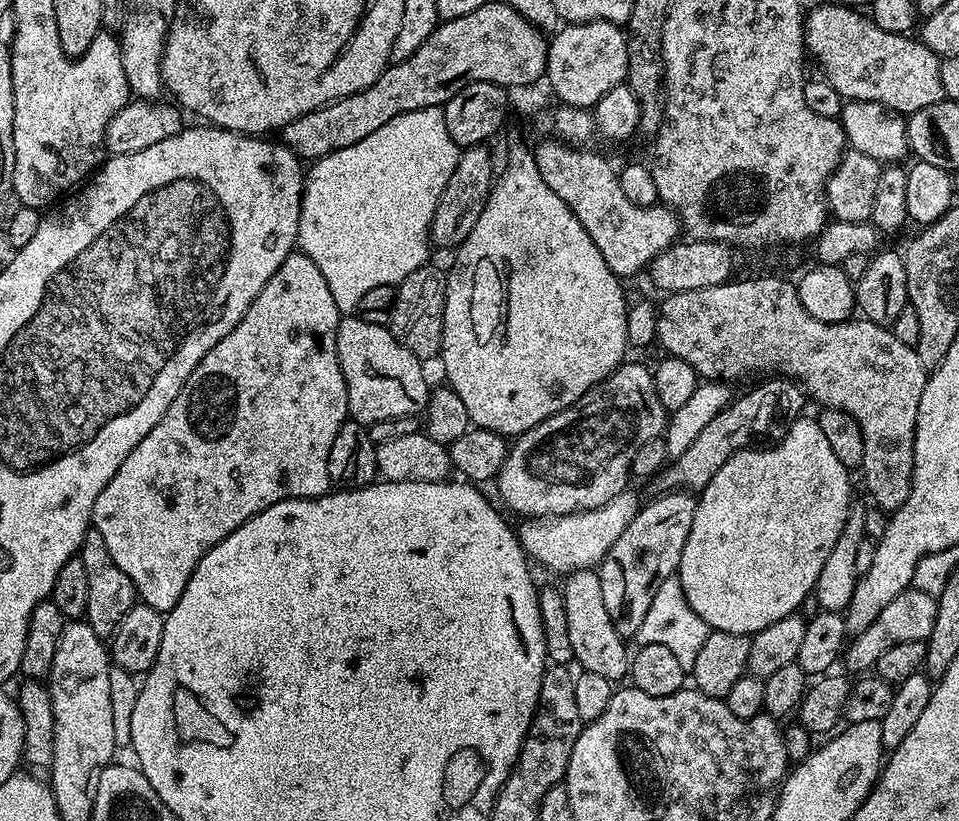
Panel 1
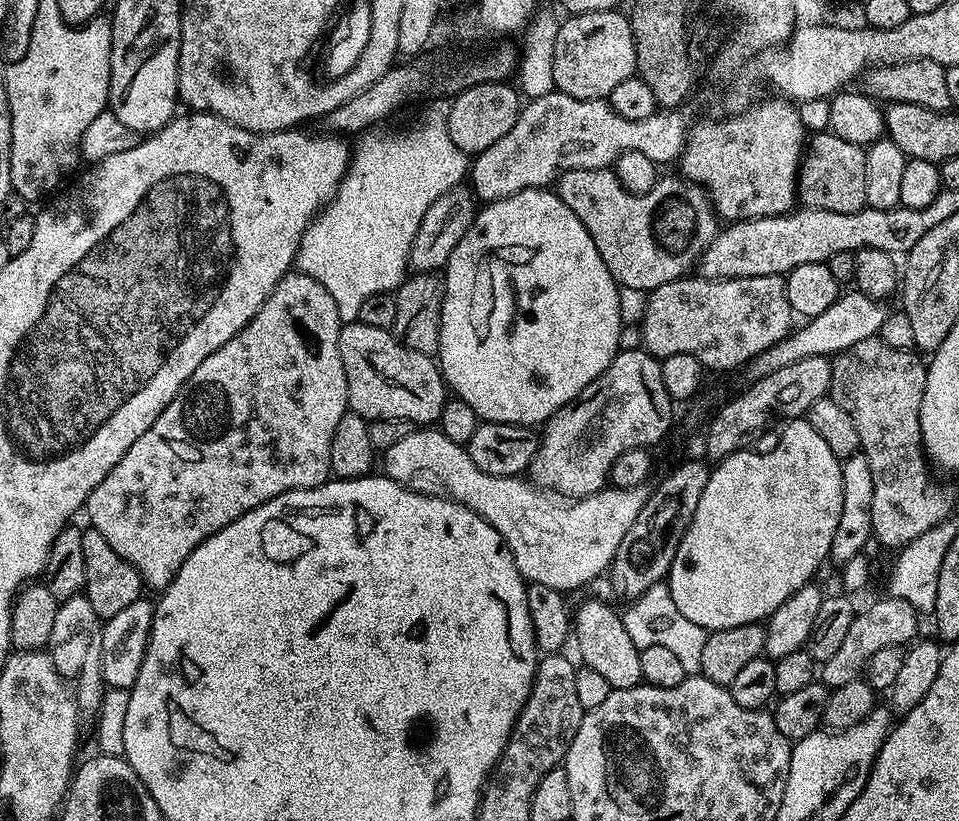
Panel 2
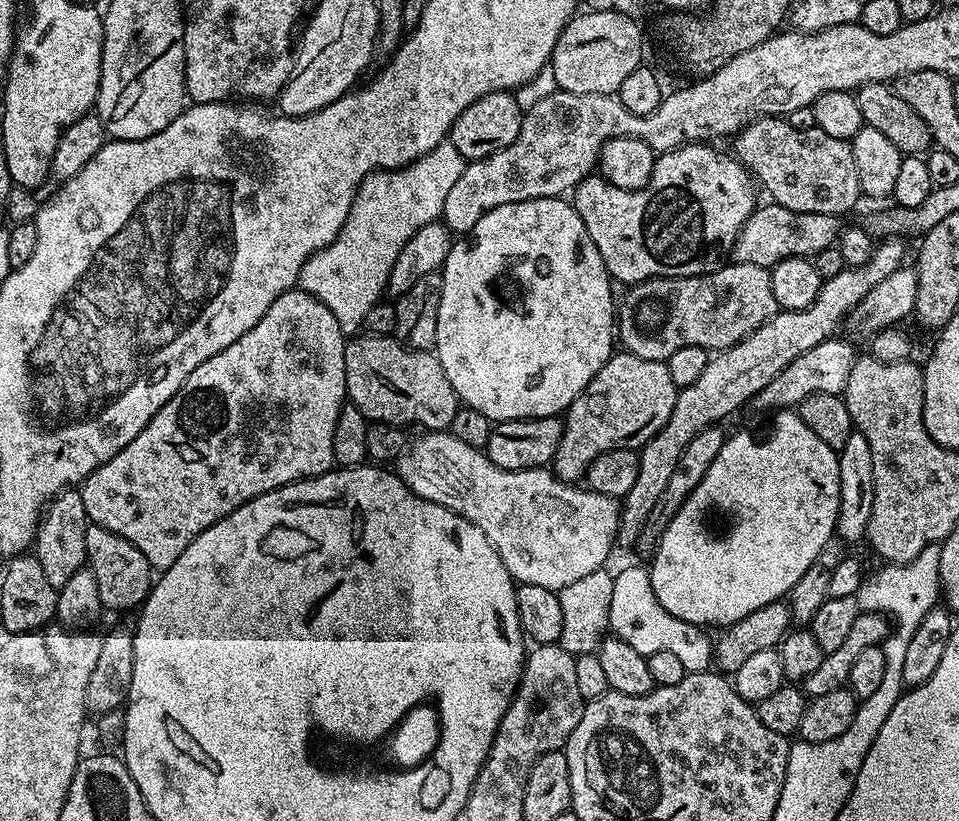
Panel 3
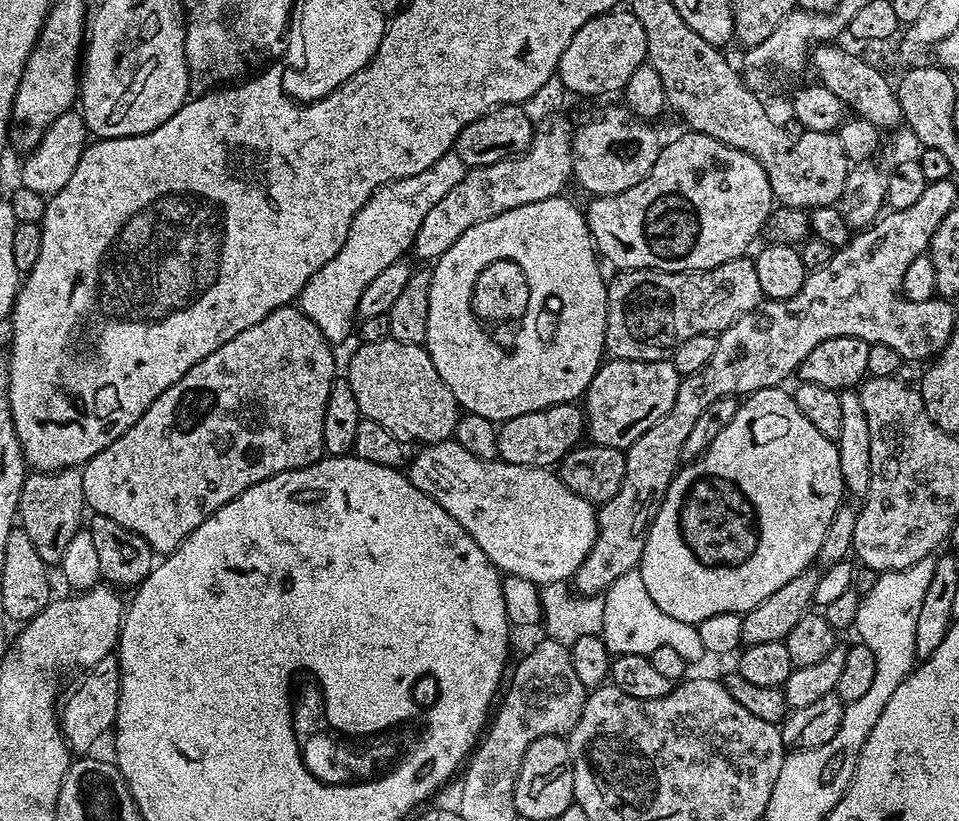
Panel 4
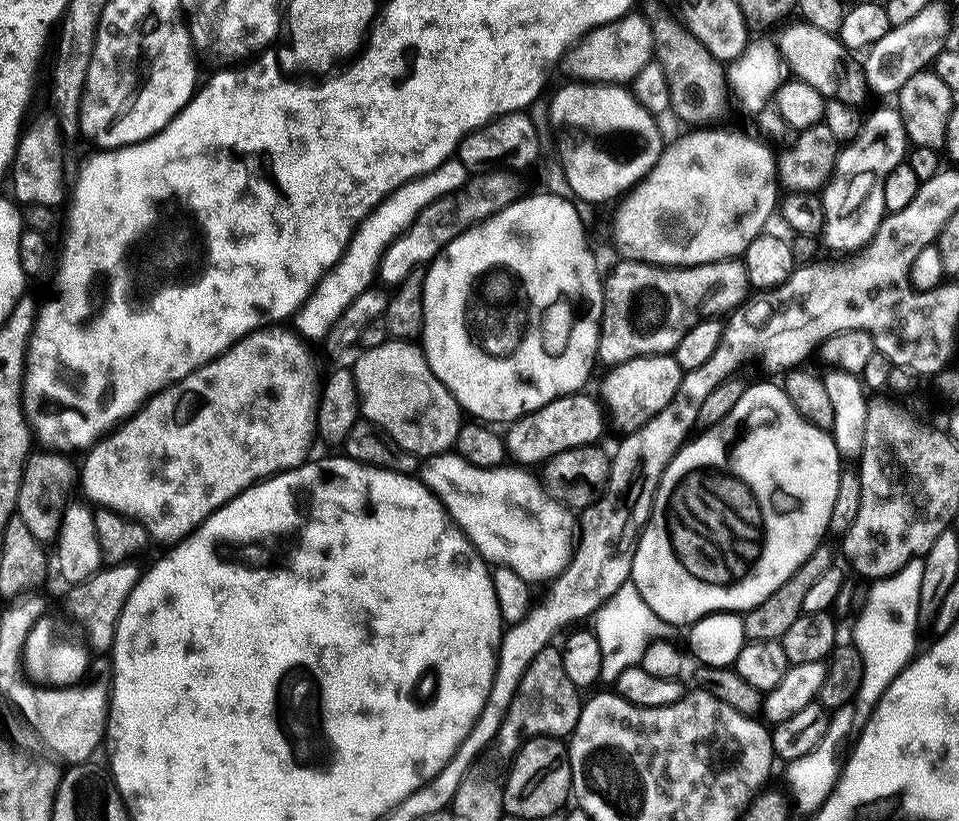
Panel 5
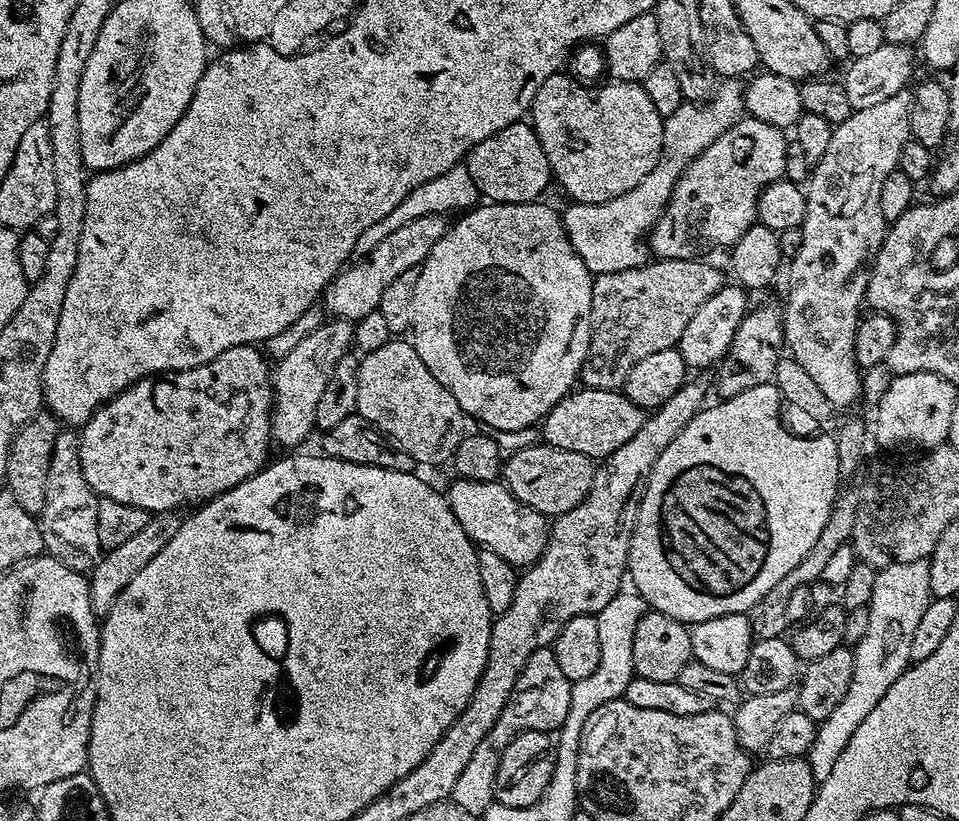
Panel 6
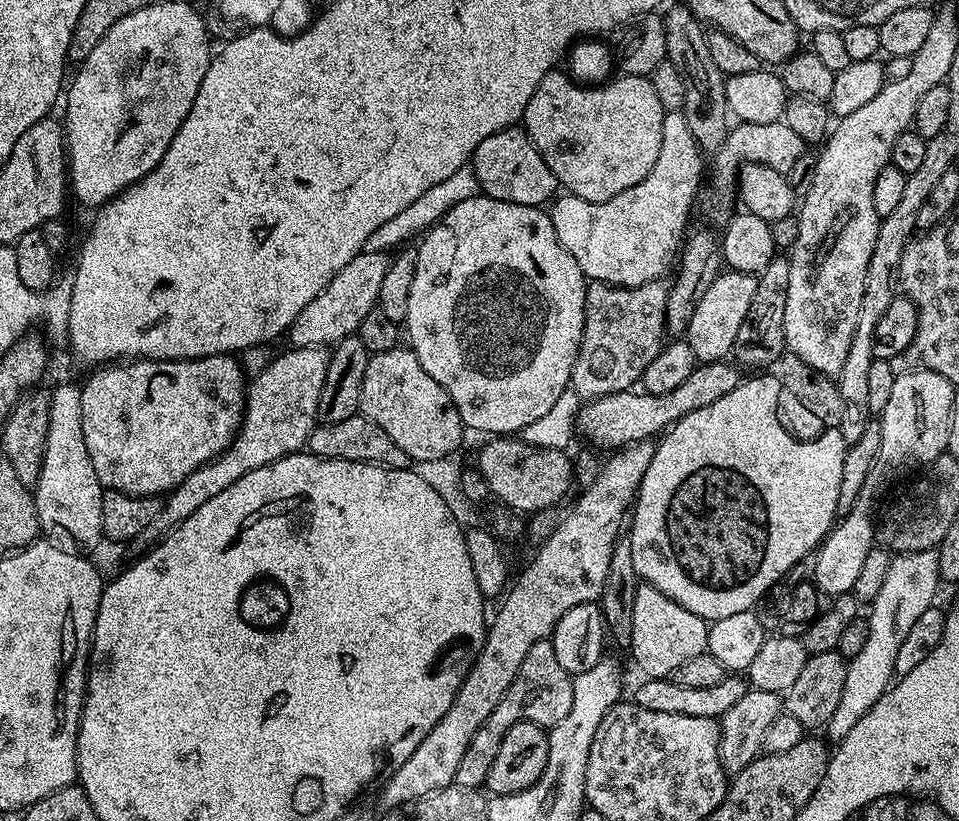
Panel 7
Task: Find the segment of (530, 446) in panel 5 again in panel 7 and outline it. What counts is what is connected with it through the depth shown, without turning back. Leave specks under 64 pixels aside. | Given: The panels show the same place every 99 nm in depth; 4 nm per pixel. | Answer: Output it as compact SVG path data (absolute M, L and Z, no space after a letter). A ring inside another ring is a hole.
M727 359L701 363L692 371L690 378L686 378L682 386L670 390L670 394L652 394L643 390L636 393L636 390L629 390L587 401L576 416L575 431L579 435L581 432L584 436L601 440L610 448L608 450L619 450L625 445L651 441L654 438L652 436L659 437L686 414L702 410L702 406L710 406L710 402L718 402L722 394L730 394L730 390L734 390L741 383L741 369L735 363L728 363Z

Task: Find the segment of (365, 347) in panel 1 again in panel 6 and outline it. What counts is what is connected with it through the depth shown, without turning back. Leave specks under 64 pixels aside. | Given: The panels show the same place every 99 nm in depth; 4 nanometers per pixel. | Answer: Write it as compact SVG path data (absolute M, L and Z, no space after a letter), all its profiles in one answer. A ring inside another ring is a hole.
M393 338L379 350L363 353L359 361L356 415L366 418L393 444L406 450L417 465L447 465L466 435L466 417L458 398L426 370L418 350L407 339Z

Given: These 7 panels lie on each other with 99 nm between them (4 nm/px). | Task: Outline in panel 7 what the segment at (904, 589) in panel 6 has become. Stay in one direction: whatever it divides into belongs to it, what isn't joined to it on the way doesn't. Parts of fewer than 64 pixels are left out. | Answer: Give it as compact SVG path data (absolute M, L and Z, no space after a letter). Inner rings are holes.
M935 551L926 552L901 552L893 555L892 565L889 572L886 573L886 579L882 581L882 590L870 602L872 613L868 616L868 637L864 640L864 645L856 652L856 657L848 660L848 669L846 670L846 686L842 686L842 698L838 701L838 707L834 709L834 714L829 718L826 725L827 739L832 742L839 742L866 718L866 714L882 698L882 694L888 691L894 680L894 658L898 658L898 650L902 647L902 642L906 634L910 634L914 622L918 622L919 616L926 609L933 607L936 596L936 587L941 587L940 579L940 557Z

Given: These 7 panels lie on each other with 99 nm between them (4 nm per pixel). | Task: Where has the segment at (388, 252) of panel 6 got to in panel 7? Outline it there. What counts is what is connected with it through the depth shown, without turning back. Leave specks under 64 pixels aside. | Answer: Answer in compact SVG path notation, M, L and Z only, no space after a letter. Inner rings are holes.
M365 250L359 252L330 282L298 318L294 318L292 327L286 333L287 342L293 348L323 348L334 346L340 340L359 333L362 318L377 307L378 290L382 286L382 278L386 274L390 256L384 250Z

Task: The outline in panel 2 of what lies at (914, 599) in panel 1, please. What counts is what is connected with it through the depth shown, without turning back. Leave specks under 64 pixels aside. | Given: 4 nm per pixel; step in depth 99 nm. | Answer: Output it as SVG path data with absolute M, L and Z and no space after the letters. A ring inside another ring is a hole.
M888 594L885 600L876 600L869 608L860 608L854 622L850 622L850 630L842 646L832 657L823 661L818 668L819 679L829 690L838 686L846 686L846 682L861 679L864 667L874 658L877 650L885 646L908 646L917 639L916 631L920 628L921 613L902 598Z

